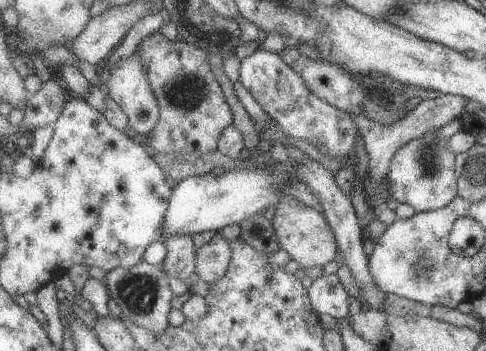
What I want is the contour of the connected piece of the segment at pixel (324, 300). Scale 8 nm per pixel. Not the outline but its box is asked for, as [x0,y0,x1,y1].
[308,274,349,320]

